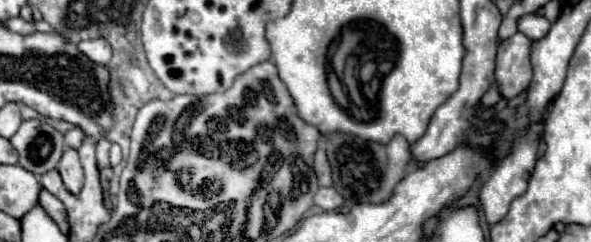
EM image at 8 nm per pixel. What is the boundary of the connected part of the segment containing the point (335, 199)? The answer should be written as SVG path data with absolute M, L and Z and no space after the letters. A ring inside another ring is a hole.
M320 187L320 191L314 197L314 203L318 207L322 207L324 211L334 211L334 209L338 209L338 207L344 205L344 197L334 187L330 187L330 189Z

